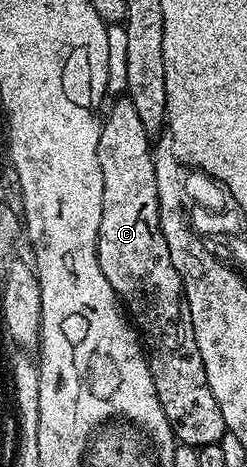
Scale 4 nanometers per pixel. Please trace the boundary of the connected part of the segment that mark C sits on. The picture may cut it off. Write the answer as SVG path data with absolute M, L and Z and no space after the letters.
M125 95L114 98L102 118L101 139L97 147L97 159L101 163L103 176L103 202L101 203L101 227L97 255L109 287L118 295L120 302L137 326L145 346L147 362L153 375L153 387L157 387L157 397L165 415L175 432L176 442L183 447L200 447L217 444L227 432L225 419L221 419L221 407L209 391L209 379L205 375L205 363L201 363L201 351L193 335L193 319L189 311L187 296L183 290L181 275L169 259L169 247L165 235L161 235L159 212L157 211L157 179L153 175L153 141L147 136L145 123L141 123L133 103Z

